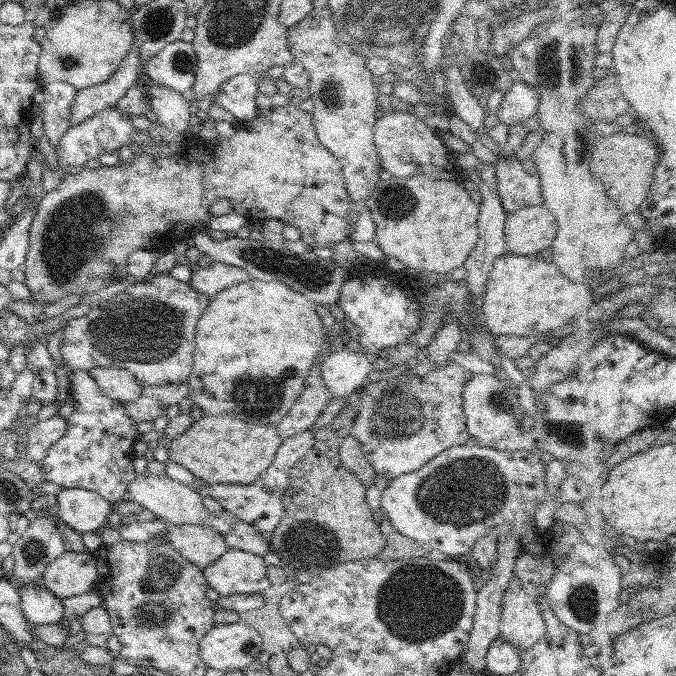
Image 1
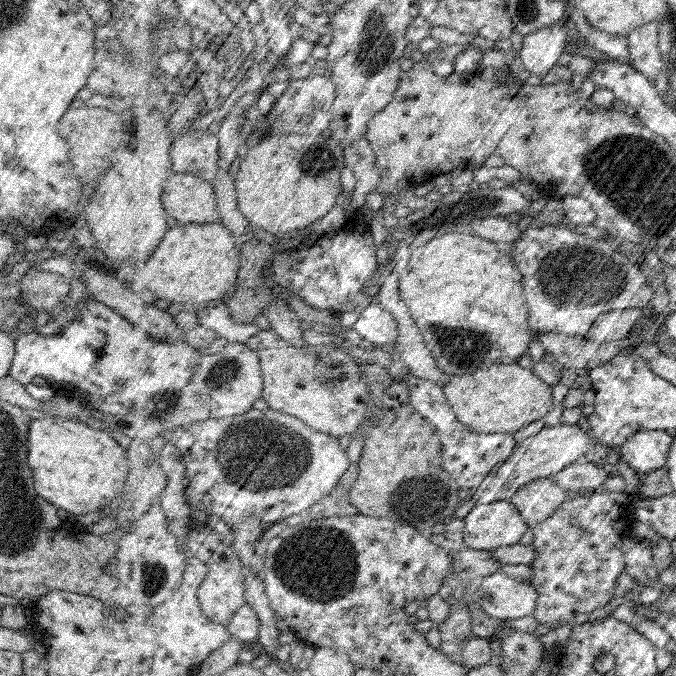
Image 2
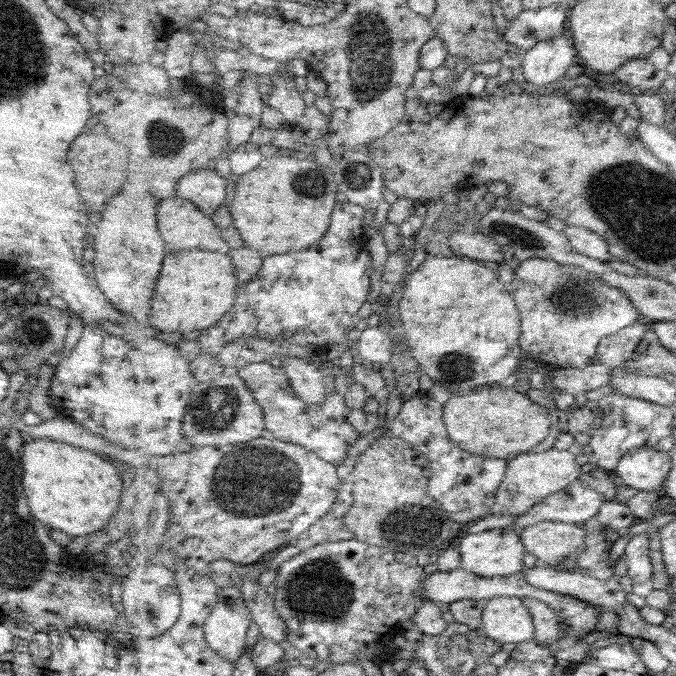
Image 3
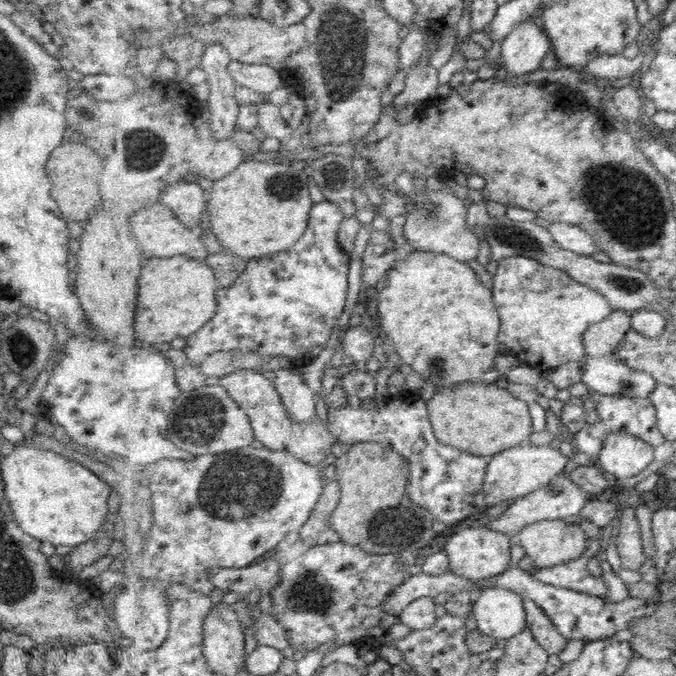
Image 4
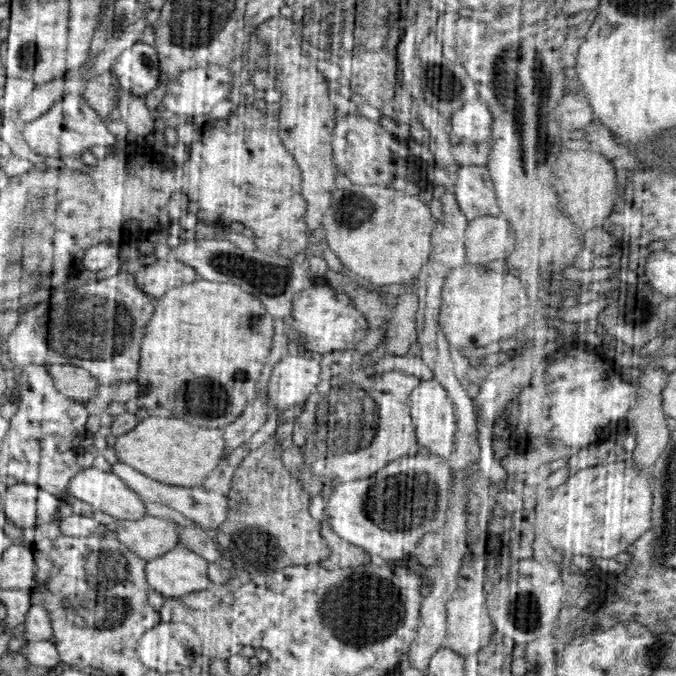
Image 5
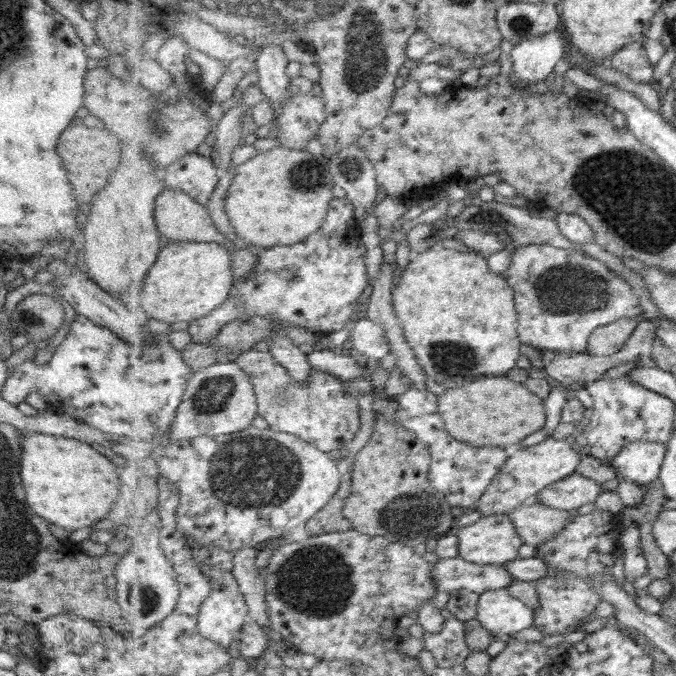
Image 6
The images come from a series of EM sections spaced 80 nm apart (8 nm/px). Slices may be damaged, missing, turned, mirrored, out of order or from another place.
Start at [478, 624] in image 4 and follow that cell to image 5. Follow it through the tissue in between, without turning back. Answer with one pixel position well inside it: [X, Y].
[167, 647]

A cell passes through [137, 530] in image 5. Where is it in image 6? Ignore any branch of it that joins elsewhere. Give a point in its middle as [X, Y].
[538, 524]

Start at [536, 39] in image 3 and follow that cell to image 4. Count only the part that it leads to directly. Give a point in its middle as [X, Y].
[520, 10]

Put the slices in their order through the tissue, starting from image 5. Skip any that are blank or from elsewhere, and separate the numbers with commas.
5, 1, 2, 6, 3, 4

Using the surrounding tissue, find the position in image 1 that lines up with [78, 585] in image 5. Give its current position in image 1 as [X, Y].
[133, 588]

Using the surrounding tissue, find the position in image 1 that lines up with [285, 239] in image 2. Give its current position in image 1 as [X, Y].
[434, 276]

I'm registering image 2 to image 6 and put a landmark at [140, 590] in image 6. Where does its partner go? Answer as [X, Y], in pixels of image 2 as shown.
[142, 571]

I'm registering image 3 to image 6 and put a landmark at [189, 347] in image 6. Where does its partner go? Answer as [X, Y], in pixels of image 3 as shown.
[196, 356]

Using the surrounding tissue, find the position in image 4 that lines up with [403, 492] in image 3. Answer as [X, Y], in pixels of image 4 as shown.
[392, 493]

